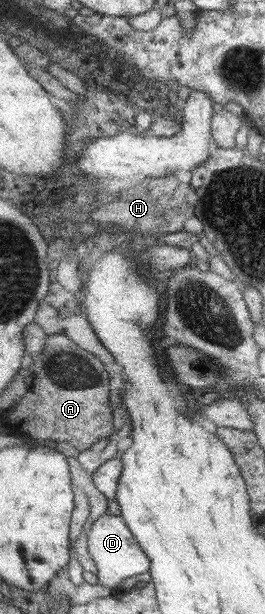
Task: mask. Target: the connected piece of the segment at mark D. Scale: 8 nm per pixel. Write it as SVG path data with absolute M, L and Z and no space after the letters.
M108 513L101 515L93 523L88 533L88 549L98 566L97 573L100 583L109 588L117 589L119 584L125 582L127 578L150 572L151 559L138 544L135 535L122 515L116 516Z

